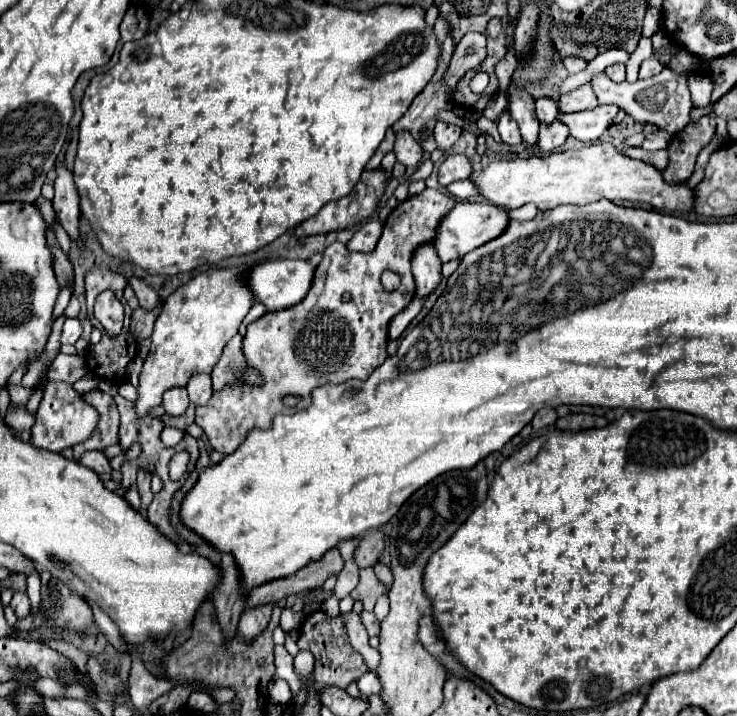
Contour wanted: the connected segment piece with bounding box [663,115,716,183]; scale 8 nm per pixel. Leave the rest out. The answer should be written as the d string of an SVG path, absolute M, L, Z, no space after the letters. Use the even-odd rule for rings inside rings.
M713 115L701 117L697 123L689 123L669 143L669 167L663 171L665 181L681 183L689 179L701 149L710 143L716 132Z

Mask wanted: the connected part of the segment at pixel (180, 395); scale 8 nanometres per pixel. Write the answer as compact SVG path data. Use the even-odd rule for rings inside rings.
M169 389L165 393L165 399L163 399L163 409L165 413L173 415L173 417L179 417L185 413L185 409L189 407L189 395L185 389Z

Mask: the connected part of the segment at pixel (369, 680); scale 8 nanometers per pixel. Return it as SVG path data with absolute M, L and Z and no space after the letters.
M367 671L358 681L357 686L360 693L364 696L372 694L379 695L381 692L381 684L377 674L373 671Z

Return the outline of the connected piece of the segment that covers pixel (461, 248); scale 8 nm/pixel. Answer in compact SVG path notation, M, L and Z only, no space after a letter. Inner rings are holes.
M459 201L453 205L453 209L441 219L439 227L437 227L437 235L433 239L433 245L437 249L437 255L441 261L451 261L451 259L463 259L469 251L473 251L475 247L495 239L497 235L501 235L501 231L505 229L505 223L509 223L507 213L491 203L467 203L467 201Z

